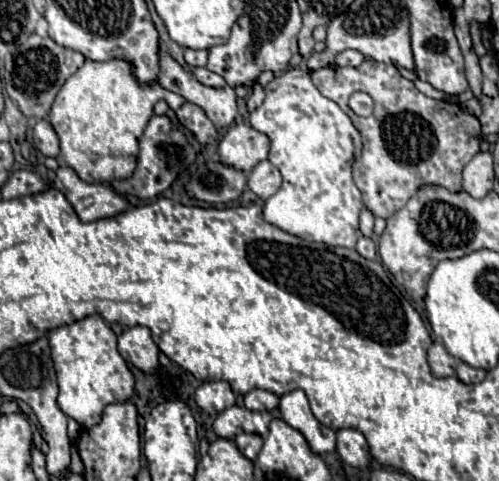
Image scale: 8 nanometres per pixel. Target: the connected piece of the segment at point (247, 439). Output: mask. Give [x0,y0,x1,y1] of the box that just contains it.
[234,433,262,461]

